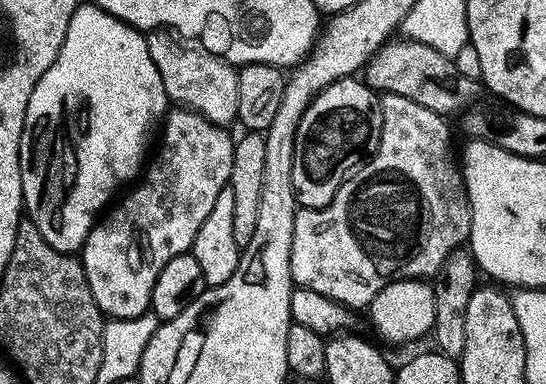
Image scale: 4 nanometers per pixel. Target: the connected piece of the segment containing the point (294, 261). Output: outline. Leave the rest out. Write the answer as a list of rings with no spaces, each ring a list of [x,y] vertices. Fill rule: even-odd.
[[[383,93],[379,106],[381,107],[381,115],[383,116],[383,126],[381,127],[381,135],[379,136],[379,146],[375,148],[374,153],[370,157],[366,158],[352,172],[351,176],[343,182],[341,188],[337,191],[337,195],[327,204],[323,209],[304,209],[300,208],[295,215],[295,222],[293,223],[293,251],[291,252],[291,280],[298,288],[308,289],[309,291],[317,291],[317,295],[325,295],[329,299],[333,299],[337,303],[347,306],[351,311],[357,311],[357,309],[366,310],[370,306],[371,300],[383,290],[391,281],[404,281],[410,277],[416,279],[431,279],[434,278],[439,268],[445,263],[446,259],[452,252],[460,248],[461,241],[458,241],[455,237],[463,237],[463,239],[470,238],[471,236],[471,204],[467,198],[467,187],[463,184],[463,175],[460,166],[457,164],[457,157],[451,154],[451,129],[446,125],[444,118],[438,113],[429,111],[429,107],[421,107],[421,103],[413,103],[413,99],[405,99],[405,95],[397,95],[396,93]]]

